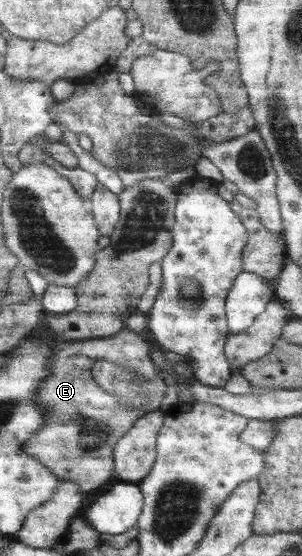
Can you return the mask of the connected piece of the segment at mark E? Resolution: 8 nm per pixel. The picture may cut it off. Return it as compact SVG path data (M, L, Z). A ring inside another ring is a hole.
M128 327L113 335L88 339L82 341L62 341L54 344L54 356L52 356L51 369L41 387L37 390L37 404L43 406L46 411L46 428L38 430L26 443L23 450L36 460L39 460L50 472L53 472L58 480L72 480L80 489L81 494L88 494L100 486L106 484L114 474L113 448L117 440L126 434L134 426L138 418L146 416L148 412L160 412L159 406L165 395L166 385L164 379L158 375L149 355L150 346L142 337ZM97 359L109 361L110 364L128 367L143 384L143 389L149 394L147 402L141 406L129 406L125 400L121 400L117 394L104 390L96 384L91 375L90 366Z

